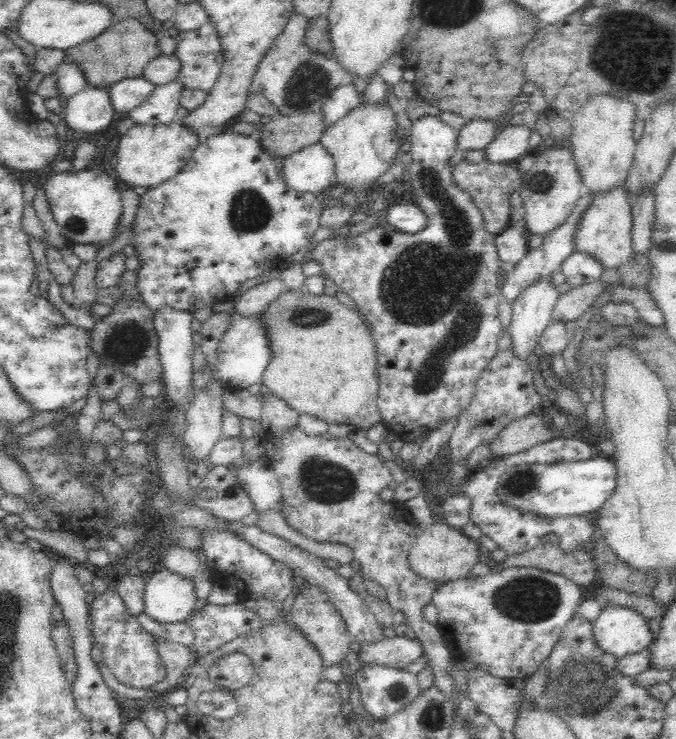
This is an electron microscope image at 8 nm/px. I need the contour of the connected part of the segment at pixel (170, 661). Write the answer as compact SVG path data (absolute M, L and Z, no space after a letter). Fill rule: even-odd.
M152 635L152 637L154 637L156 651L158 651L160 659L166 665L165 688L162 688L162 682L152 686L152 690L156 690L161 695L183 685L186 670L192 665L195 656L193 649L190 647L170 642L160 636Z

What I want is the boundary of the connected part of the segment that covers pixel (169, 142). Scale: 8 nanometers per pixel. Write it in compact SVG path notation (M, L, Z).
M175 120L169 125L134 125L127 131L120 133L115 150L117 180L120 184L136 188L152 188L175 177L188 159L193 150L199 145L198 134L180 125Z

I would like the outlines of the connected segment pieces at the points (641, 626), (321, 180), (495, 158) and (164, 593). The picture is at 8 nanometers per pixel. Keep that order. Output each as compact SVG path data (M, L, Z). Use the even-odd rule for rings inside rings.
M606 605L593 622L592 636L604 653L622 658L648 649L655 640L646 621L637 610Z
M320 143L289 154L282 160L284 185L301 193L322 194L331 187L334 161Z
M504 122L494 140L483 148L484 160L493 163L514 163L529 150L530 135L531 132L526 126L512 126Z
M155 567L147 574L143 599L144 610L142 612L156 622L173 623L186 621L197 611L194 607L194 603L197 600L194 592L194 583L162 567Z

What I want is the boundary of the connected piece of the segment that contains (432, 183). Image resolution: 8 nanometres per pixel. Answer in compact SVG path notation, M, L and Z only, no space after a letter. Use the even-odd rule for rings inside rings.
M422 115L417 119L412 120L410 129L408 130L408 136L410 140L410 150L413 158L413 162L411 166L409 167L410 172L410 188L413 188L414 193L416 194L416 197L418 197L418 204L417 206L420 207L424 211L424 214L426 214L426 226L422 228L422 230L415 232L415 233L407 233L407 232L400 232L395 226L392 226L392 224L386 222L386 219L382 219L376 226L373 226L371 229L368 229L367 231L364 231L361 234L358 234L358 236L354 236L353 238L350 238L348 240L344 238L329 238L325 239L324 241L320 242L318 246L316 246L313 249L310 249L308 245L306 245L303 249L300 249L298 252L296 252L295 255L292 255L289 260L291 260L293 263L296 262L302 262L304 258L309 258L311 261L315 261L321 265L323 268L323 272L334 282L339 286L339 290L341 292L345 292L354 302L356 302L356 306L358 306L359 310L365 315L366 318L368 318L368 322L372 324L372 328L374 328L373 331L373 339L375 340L375 345L377 349L377 364L379 368L379 392L378 392L378 409L380 410L380 414L382 414L382 423L383 425L389 430L393 431L394 433L400 435L400 436L406 436L409 433L412 433L415 428L421 428L421 427L428 427L428 431L431 431L430 426L434 423L440 423L440 425L437 428L441 428L441 426L448 423L451 419L457 419L457 422L460 420L460 416L462 416L462 413L464 411L468 410L470 404L472 404L475 396L476 396L476 383L479 381L480 375L483 373L483 370L487 368L489 365L489 362L492 360L492 358L495 357L495 354L497 353L496 346L498 346L498 338L500 338L500 333L502 332L502 328L500 326L500 320L498 319L498 294L499 294L499 288L500 288L500 281L502 277L503 267L502 262L499 259L497 248L494 242L494 235L490 234L484 226L484 219L482 218L482 213L480 213L480 209L474 205L474 202L469 198L468 193L464 193L464 190L460 189L454 181L452 181L452 168L453 166L450 166L448 163L448 160L454 156L455 152L458 151L457 146L457 136L458 132L456 132L456 129L448 126L447 124L444 124L438 116L430 116L430 115Z

